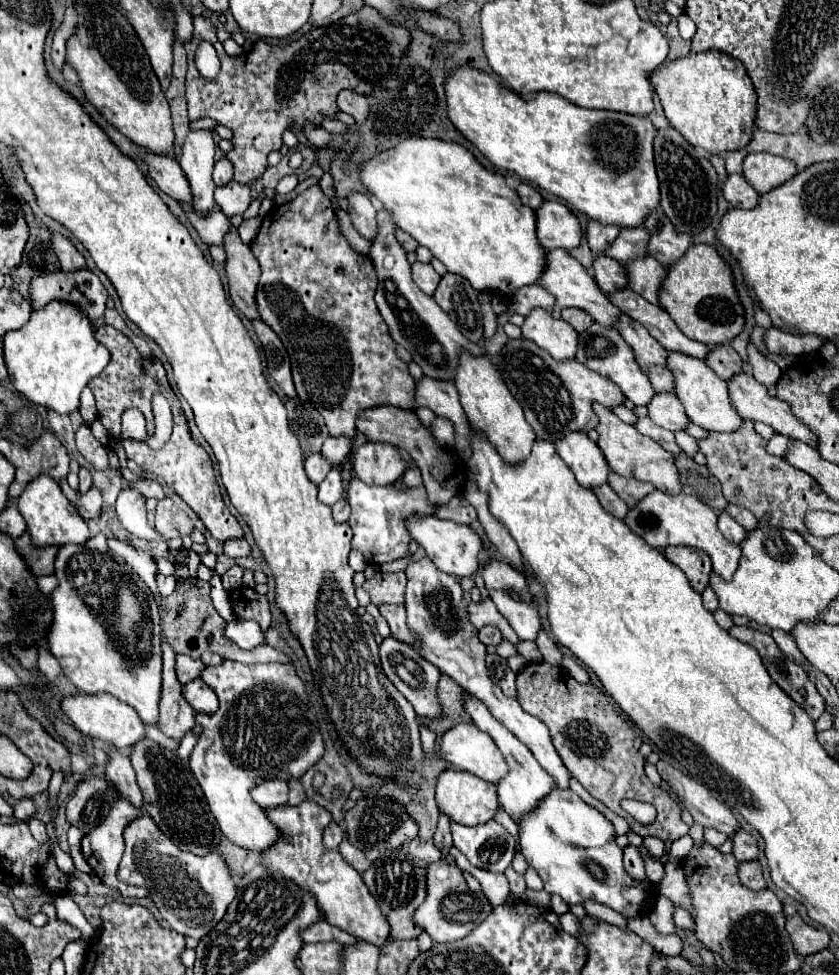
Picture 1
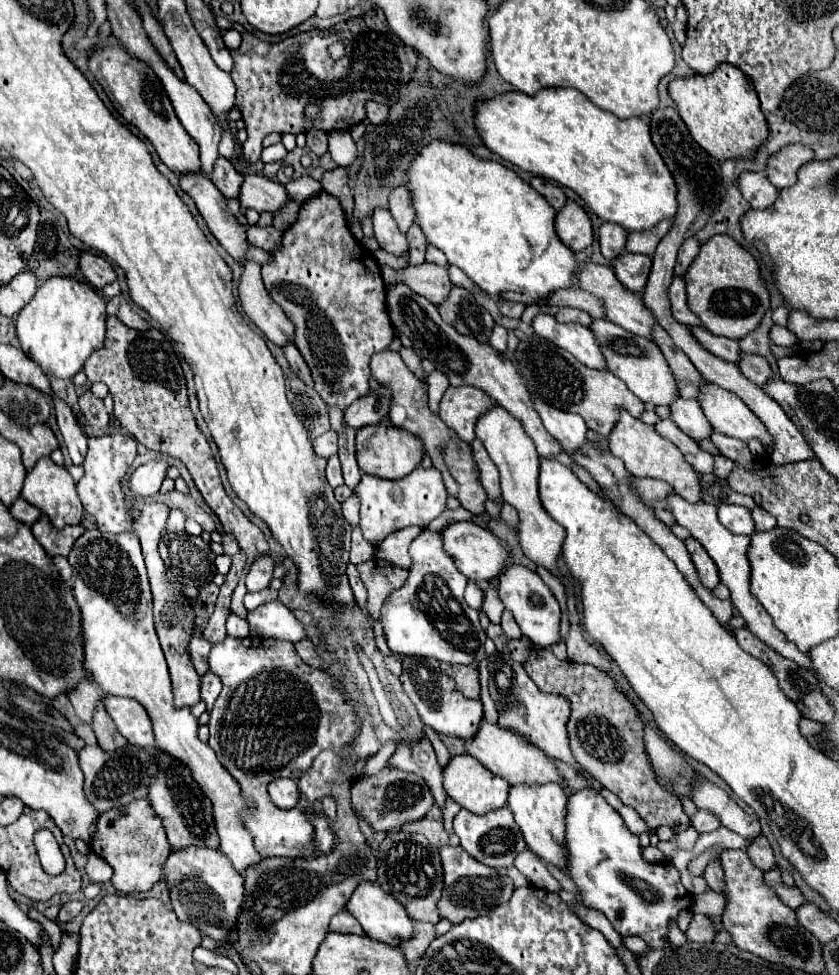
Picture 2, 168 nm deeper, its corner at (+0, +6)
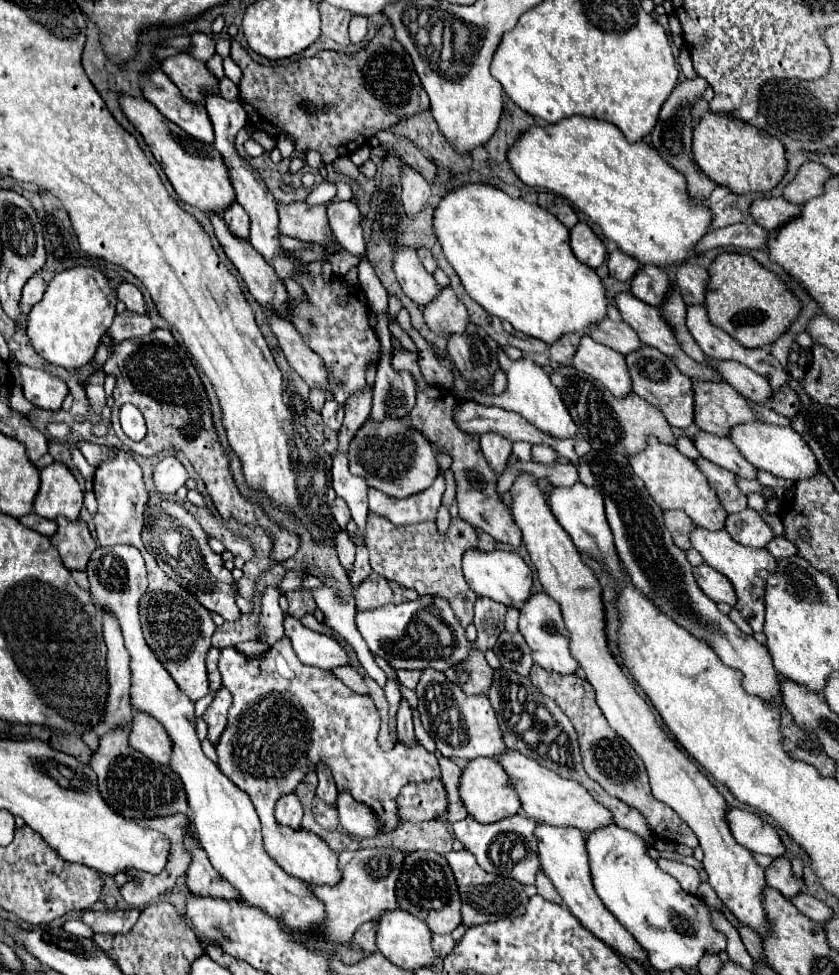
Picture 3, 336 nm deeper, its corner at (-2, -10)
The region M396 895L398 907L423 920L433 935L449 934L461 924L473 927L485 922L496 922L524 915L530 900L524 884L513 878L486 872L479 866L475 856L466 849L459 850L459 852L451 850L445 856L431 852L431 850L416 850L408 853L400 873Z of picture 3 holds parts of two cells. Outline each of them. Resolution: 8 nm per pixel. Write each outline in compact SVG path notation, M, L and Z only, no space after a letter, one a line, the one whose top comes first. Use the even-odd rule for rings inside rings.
M462 849L459 852L451 850L445 854L445 858L457 881L459 895L462 901L462 924L473 927L485 922L496 922L502 919L511 919L514 916L524 915L530 896L526 894L525 885L514 880L496 874L490 874L479 866L475 856L469 850Z
M431 850L408 853L396 888L398 907L423 920L432 934L449 934L462 924L457 881L445 856Z

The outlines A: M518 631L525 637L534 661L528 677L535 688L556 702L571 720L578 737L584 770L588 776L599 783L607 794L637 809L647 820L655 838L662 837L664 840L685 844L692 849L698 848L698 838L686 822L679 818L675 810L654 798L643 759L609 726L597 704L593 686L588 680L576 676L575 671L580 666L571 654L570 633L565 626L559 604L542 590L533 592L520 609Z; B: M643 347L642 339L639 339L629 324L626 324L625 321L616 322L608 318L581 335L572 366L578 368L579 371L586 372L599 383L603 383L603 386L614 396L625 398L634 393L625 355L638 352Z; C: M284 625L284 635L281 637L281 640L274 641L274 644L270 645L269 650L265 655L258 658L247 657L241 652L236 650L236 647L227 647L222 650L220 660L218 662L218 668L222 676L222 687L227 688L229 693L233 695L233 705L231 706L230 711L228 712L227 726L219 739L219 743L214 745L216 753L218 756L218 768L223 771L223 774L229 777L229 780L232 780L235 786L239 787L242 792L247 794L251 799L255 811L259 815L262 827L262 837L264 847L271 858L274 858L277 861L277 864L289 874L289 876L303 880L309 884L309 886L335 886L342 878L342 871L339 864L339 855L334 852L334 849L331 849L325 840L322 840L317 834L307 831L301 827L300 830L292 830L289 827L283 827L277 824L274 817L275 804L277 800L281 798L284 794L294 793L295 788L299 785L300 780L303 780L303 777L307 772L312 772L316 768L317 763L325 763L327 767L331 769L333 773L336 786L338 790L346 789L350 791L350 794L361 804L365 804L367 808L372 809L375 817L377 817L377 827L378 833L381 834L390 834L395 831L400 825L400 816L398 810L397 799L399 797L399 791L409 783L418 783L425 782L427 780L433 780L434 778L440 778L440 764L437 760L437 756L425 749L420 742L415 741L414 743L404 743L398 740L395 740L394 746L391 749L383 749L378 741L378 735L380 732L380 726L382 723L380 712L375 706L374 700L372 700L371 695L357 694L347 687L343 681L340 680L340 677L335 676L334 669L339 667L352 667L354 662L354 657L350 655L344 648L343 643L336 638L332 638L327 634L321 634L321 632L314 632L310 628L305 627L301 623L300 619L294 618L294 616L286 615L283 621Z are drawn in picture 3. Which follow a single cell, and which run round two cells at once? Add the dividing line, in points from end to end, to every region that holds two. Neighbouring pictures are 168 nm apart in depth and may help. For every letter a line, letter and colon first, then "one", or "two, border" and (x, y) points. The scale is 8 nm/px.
A: two, border (534, 663), (538, 663), (549, 670), (574, 674)
B: two, border (586, 334), (605, 345), (624, 355)
C: two, border (284, 635), (290, 640), (296, 657), (302, 663), (320, 667), (323, 670), (333, 671)

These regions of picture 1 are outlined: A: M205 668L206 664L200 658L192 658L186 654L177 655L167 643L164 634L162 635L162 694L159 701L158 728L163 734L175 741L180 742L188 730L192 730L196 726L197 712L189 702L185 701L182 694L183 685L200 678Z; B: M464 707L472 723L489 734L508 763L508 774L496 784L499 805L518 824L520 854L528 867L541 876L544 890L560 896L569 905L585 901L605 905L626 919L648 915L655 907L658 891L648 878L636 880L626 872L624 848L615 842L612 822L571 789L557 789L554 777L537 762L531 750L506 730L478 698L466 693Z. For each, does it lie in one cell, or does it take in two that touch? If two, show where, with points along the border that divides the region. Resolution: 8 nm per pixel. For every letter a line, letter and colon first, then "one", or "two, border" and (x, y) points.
A: two, border (178, 655), (175, 658), (175, 674), (182, 685)
B: two, border (556, 787), (546, 794), (518, 822), (518, 825)

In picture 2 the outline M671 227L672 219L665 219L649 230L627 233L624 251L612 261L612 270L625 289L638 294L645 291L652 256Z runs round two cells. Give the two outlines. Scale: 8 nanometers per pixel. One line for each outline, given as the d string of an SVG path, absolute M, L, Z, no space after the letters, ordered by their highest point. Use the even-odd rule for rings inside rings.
M665 219L658 222L649 230L642 232L634 231L627 233L624 253L641 254L652 257L659 245L659 242L672 227L672 219Z
M622 252L612 261L612 270L620 284L630 292L642 294L652 266L652 257Z

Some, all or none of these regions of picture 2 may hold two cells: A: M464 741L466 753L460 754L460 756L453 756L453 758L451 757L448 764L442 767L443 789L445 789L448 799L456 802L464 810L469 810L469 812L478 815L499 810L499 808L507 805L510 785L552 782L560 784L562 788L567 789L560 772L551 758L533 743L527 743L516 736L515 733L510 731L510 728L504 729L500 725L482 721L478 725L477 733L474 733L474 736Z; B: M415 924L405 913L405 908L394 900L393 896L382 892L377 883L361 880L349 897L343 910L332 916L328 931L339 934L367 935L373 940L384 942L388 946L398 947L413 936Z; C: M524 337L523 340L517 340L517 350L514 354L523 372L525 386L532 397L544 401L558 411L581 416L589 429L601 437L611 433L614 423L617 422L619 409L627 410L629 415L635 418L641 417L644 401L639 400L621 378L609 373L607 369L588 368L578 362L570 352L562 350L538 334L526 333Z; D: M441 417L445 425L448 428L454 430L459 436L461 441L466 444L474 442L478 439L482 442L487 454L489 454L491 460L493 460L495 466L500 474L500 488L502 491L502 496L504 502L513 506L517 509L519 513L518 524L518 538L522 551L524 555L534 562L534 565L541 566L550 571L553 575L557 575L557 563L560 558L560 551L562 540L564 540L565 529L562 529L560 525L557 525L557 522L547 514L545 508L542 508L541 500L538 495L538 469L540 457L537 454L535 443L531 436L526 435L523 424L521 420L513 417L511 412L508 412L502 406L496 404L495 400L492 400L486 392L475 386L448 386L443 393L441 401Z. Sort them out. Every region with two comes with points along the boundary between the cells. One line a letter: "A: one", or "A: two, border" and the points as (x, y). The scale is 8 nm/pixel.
A: two, border (465, 753), (476, 758), (494, 775), (498, 775), (509, 785)
B: two, border (343, 909), (356, 919), (365, 934)
C: one
D: two, border (497, 404), (487, 409), (476, 420), (473, 428), (476, 438)

